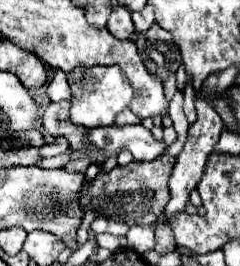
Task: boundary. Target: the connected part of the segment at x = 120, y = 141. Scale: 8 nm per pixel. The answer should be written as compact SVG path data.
M131 125L131 127L97 127L91 129L87 139L103 149L105 159L113 153L119 153L121 147L129 149L137 161L151 161L165 153L167 145L163 141L157 141L149 129L143 125Z

